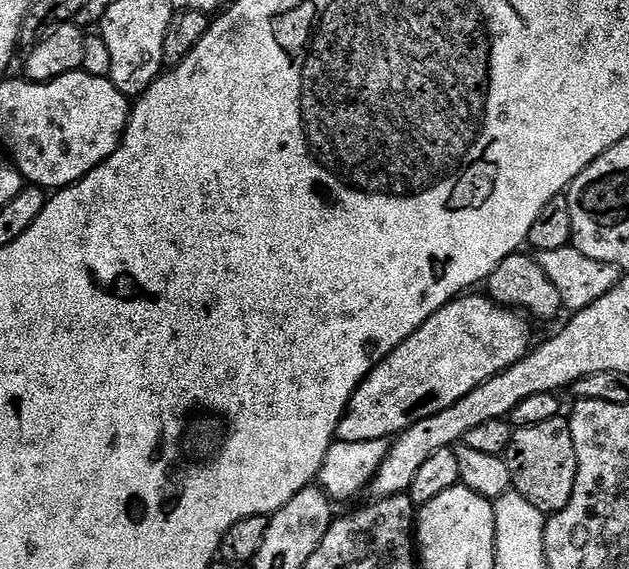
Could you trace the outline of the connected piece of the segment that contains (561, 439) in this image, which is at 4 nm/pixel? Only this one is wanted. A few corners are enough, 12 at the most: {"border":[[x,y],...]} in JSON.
{"border":[[559,416],[515,429],[504,455],[532,508],[560,512],[576,448]]}

